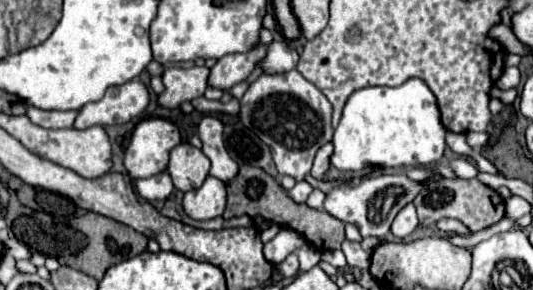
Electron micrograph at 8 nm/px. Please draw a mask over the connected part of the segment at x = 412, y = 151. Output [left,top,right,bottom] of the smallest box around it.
[331,79,445,171]

